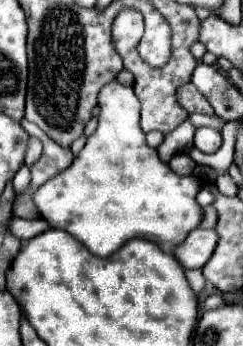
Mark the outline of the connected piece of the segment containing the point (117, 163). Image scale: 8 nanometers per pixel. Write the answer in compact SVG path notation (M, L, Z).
M117 80L105 84L99 92L99 126L95 134L87 138L85 148L75 156L71 166L47 180L33 192L33 202L49 222L51 228L61 228L85 244L91 254L107 258L133 238L145 238L161 246L161 250L173 254L173 248L185 240L185 236L201 222L201 206L195 196L201 190L201 182L195 176L177 176L157 156L157 150L147 146L145 134L139 128L139 100L131 88L121 86Z

